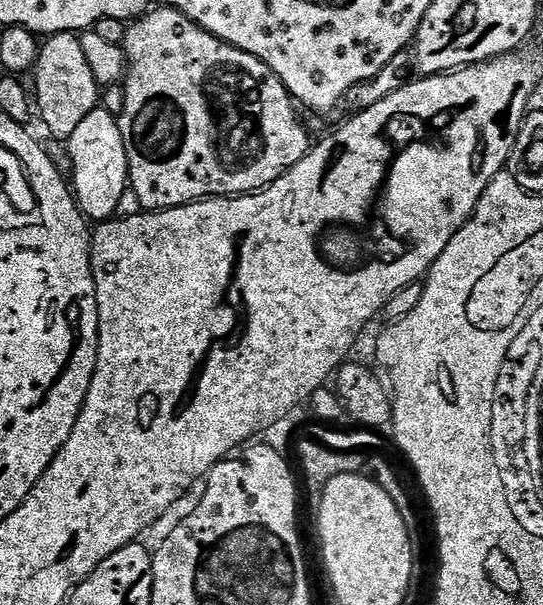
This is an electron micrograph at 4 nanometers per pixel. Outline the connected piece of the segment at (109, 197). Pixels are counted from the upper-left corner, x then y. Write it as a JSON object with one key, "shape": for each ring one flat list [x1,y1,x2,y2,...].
{"shape":[[97,108,74,128,74,132,66,139,68,146,68,162,72,165,70,185,85,219,99,224,117,217,119,201,124,190,129,189,128,165,126,164,126,148,122,144,122,132,117,115,103,108]]}

